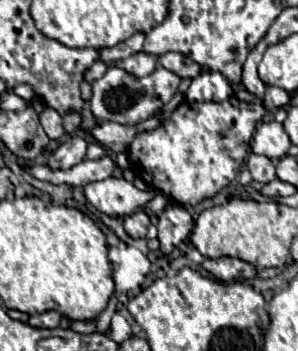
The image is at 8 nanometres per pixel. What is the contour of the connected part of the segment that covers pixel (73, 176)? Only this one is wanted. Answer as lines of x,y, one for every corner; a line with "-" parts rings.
101,157
97,161
81,161
79,165
67,169
67,171
51,171
49,167
33,167
27,166
27,171
35,177
35,179
43,179
43,181
51,181
55,185
67,183
67,185
87,185
91,181
103,181
107,177
113,175
115,171
115,163
111,157

